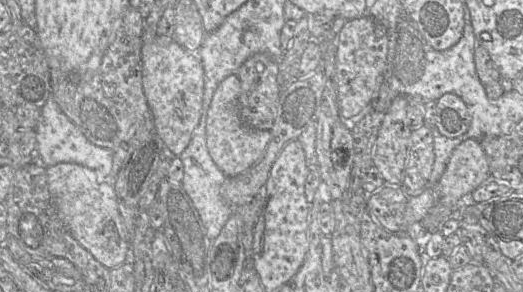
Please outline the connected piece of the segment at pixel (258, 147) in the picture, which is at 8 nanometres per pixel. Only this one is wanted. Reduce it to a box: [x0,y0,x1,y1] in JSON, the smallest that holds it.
[206,74,271,177]

